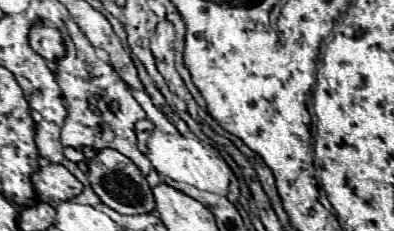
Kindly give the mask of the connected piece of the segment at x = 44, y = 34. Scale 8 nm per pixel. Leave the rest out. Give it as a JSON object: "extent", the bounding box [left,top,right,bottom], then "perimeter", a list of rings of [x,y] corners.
{"extent":[30,24,66,62],"perimeter":[[[38,24],[34,30],[30,30],[30,46],[48,62],[60,62],[60,58],[66,54],[62,34],[56,28],[44,24]]]}

